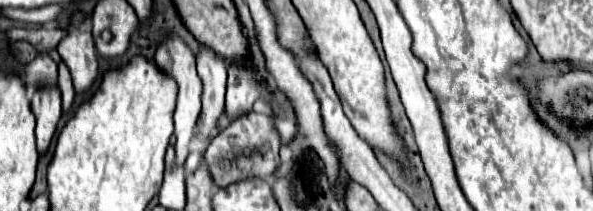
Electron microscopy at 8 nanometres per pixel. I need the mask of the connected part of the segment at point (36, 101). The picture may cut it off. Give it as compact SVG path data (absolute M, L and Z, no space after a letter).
M51 87L51 89L37 91L31 99L31 109L37 119L37 129L35 129L37 153L43 155L49 149L51 139L57 129L57 123L61 119L61 93L59 93L59 89Z

